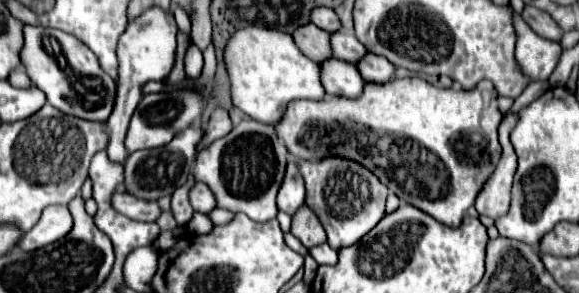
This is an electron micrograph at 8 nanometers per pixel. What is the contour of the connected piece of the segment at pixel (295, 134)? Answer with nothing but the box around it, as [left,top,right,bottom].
[275,77,503,227]

